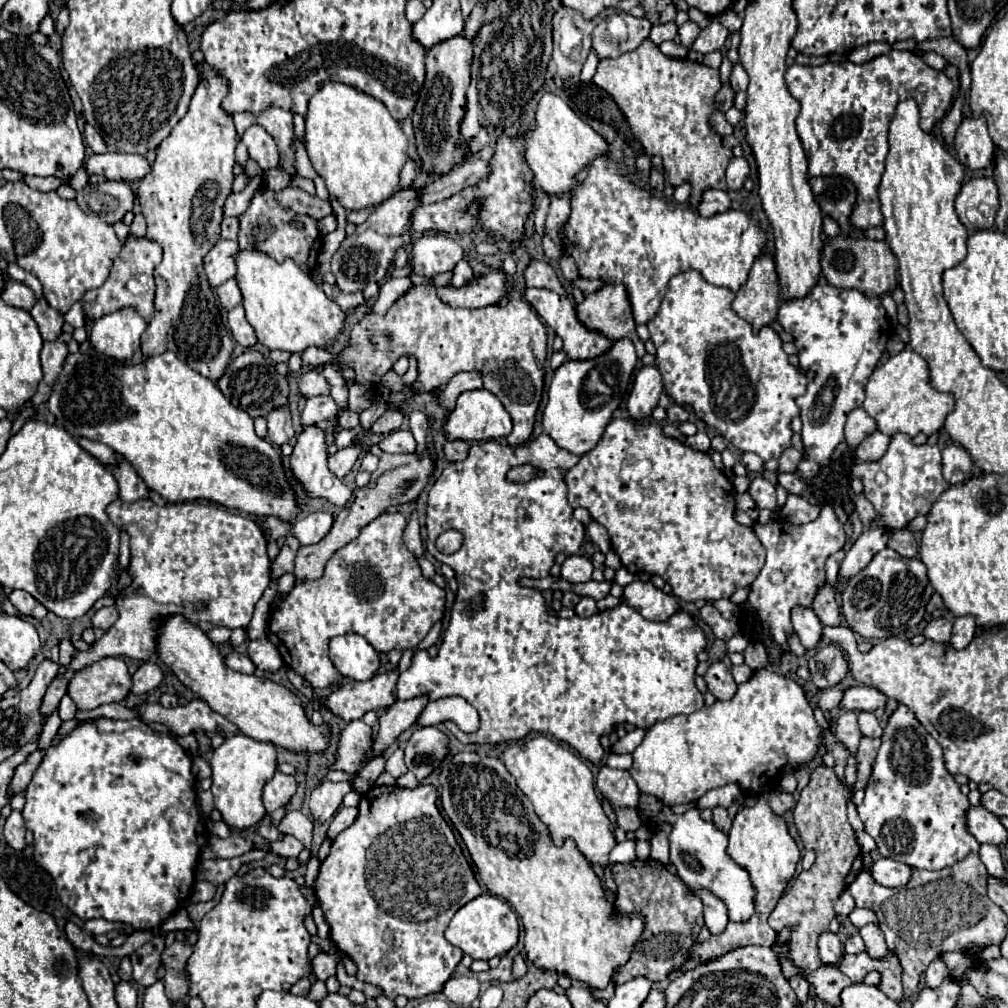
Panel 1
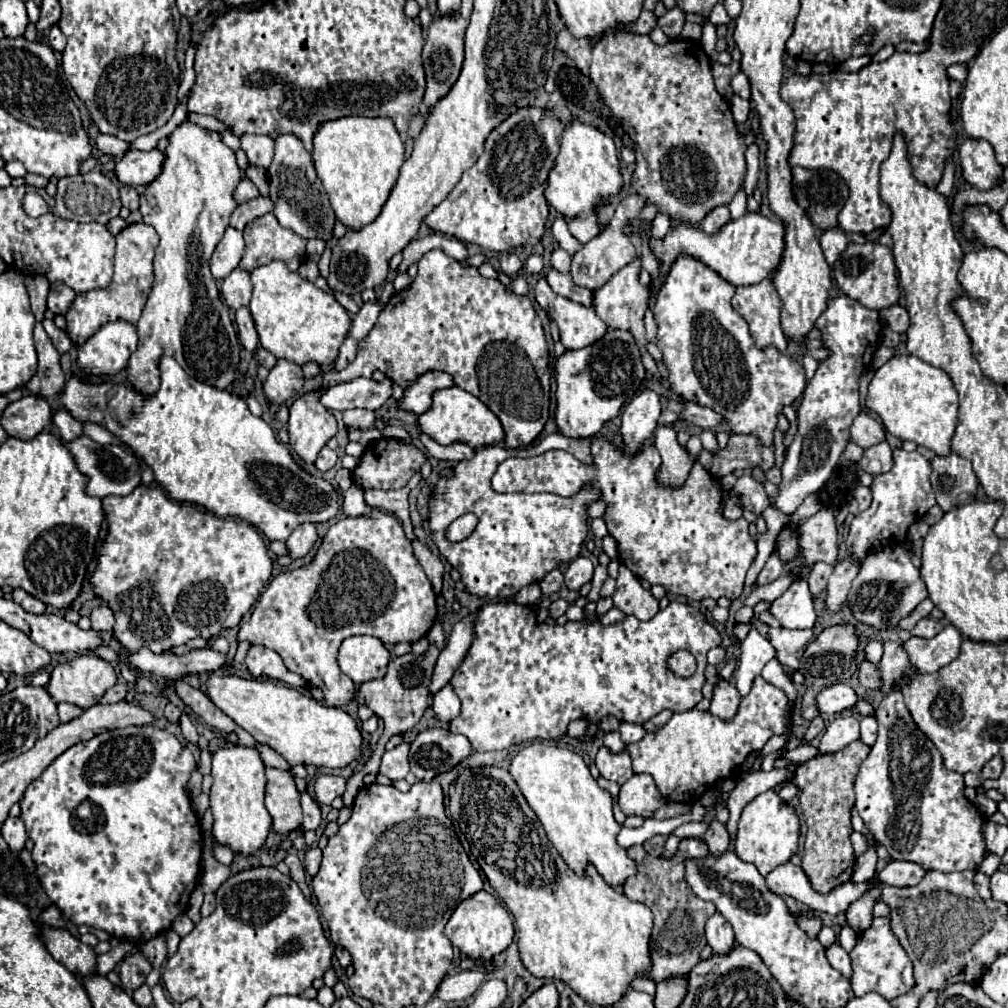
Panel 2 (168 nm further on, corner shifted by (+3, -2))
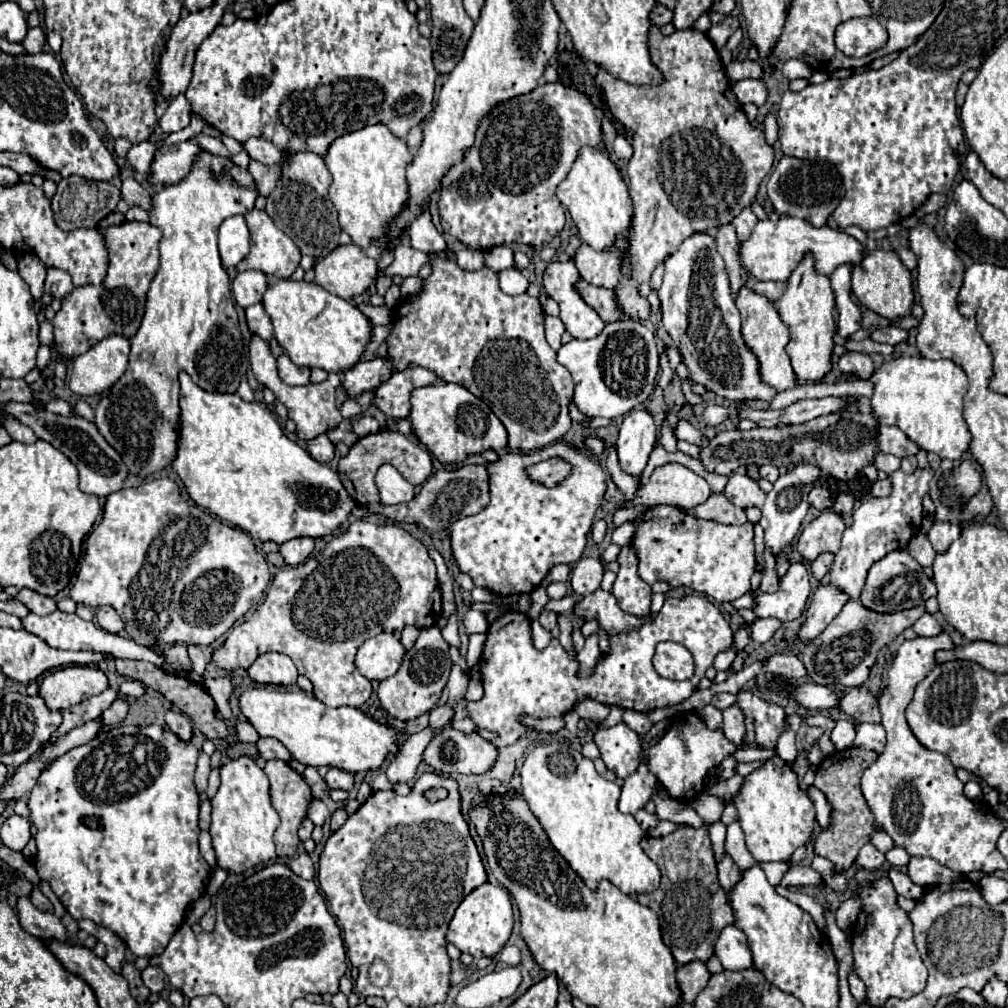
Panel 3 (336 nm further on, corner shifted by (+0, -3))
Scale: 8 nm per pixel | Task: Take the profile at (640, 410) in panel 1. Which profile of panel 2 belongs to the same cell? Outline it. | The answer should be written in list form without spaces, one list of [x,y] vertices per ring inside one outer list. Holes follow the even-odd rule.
[[[645,389],[635,395],[621,413],[621,435],[629,451],[637,451],[647,441],[661,413],[661,399],[653,389]]]

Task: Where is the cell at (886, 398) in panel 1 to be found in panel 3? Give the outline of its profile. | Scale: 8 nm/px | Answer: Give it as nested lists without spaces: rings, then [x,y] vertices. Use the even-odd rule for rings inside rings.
[[[902,356],[884,364],[870,380],[874,382],[872,410],[880,424],[900,428],[920,448],[934,452],[940,458],[960,460],[968,450],[972,434],[962,418],[962,400],[968,390],[968,378],[958,364],[952,360]]]

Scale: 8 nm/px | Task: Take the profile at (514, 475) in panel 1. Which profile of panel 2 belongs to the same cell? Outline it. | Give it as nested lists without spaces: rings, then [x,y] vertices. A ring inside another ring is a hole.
[[[601,435],[591,439],[593,463],[585,465],[571,457],[567,451],[547,451],[529,459],[507,459],[493,475],[493,491],[497,493],[555,493],[561,497],[573,497],[581,487],[593,485],[601,493],[601,501],[607,503],[603,521],[609,535],[617,541],[619,561],[631,569],[639,579],[647,579],[651,585],[663,585],[671,595],[683,595],[689,601],[701,601],[705,597],[737,599],[743,591],[743,579],[747,569],[757,557],[757,547],[747,531],[747,521],[727,519],[723,515],[723,487],[715,475],[711,475],[699,461],[693,463],[681,487],[661,485],[657,471],[661,469],[661,455],[653,445],[641,447],[637,455],[629,455],[625,445],[613,443],[613,439]]]

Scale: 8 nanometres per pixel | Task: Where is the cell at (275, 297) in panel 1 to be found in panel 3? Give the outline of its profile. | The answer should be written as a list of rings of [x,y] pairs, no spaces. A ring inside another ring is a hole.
[[[278,280],[264,294],[264,308],[274,324],[274,336],[284,346],[296,366],[322,368],[326,372],[346,372],[360,362],[372,336],[370,320],[352,304],[326,292],[318,284]]]

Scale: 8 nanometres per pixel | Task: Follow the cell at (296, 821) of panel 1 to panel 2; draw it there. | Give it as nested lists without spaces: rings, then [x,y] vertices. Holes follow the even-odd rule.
[[[303,793],[301,797],[303,805],[303,829],[305,831],[315,831],[321,825],[321,807],[309,797],[309,793]]]

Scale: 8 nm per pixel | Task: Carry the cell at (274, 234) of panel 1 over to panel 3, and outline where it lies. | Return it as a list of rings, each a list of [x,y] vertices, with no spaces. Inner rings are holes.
[[[252,210],[250,214],[246,214],[246,224],[250,230],[250,254],[236,266],[238,272],[242,270],[260,270],[264,274],[268,274],[272,280],[282,280],[282,278],[290,278],[294,274],[294,270],[300,264],[300,252],[294,246],[294,242],[274,226],[274,222],[270,220],[270,216],[264,210]]]

